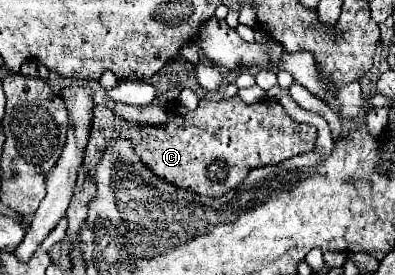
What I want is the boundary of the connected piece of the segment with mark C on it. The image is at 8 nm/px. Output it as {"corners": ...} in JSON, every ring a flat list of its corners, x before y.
{"corners":[[241,97,221,101,199,99,195,111,181,115,181,103,171,103,165,107,165,111,165,123,145,127,117,119,107,107,95,107,93,137,89,139,83,161,85,183,73,195,67,207,67,237,71,241,77,241,79,233,85,229,87,203,95,197,97,191,97,185,93,183,93,171,111,139,131,141,131,147,139,155,143,165,151,169,159,179,175,187,191,189,205,197,221,197,227,191,235,189,251,169,275,165,299,153,311,151,313,143,317,141,317,129,303,123,297,125,275,99,263,99,251,105,243,103]]}

